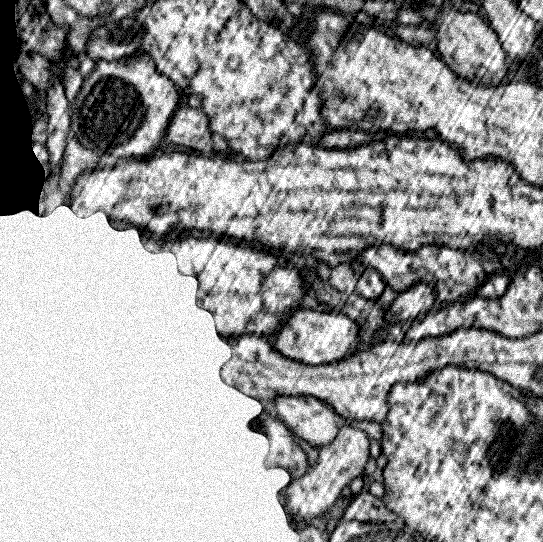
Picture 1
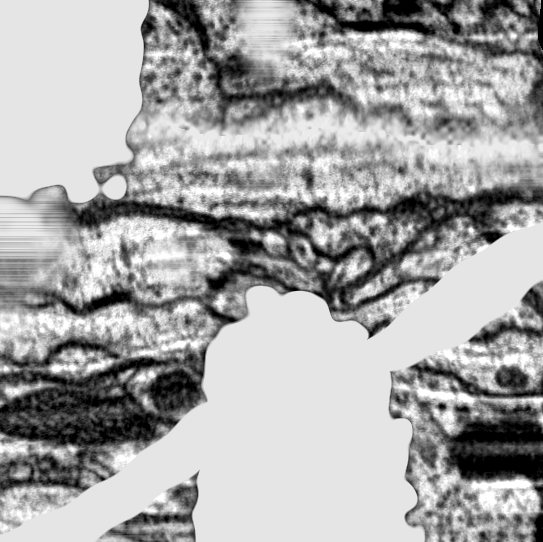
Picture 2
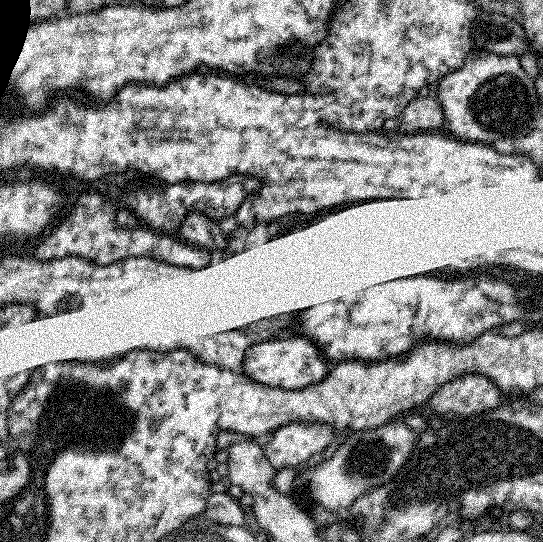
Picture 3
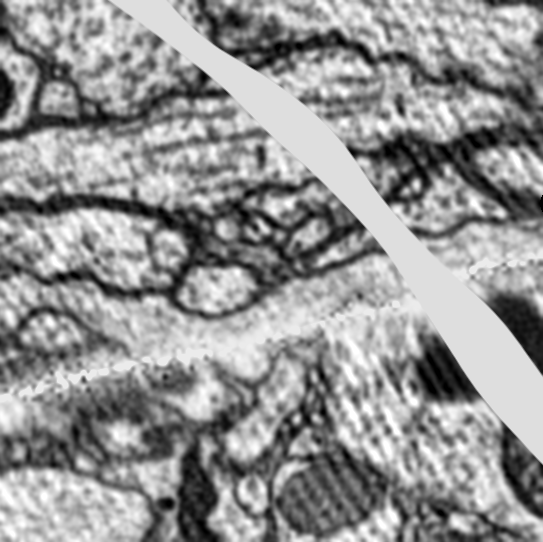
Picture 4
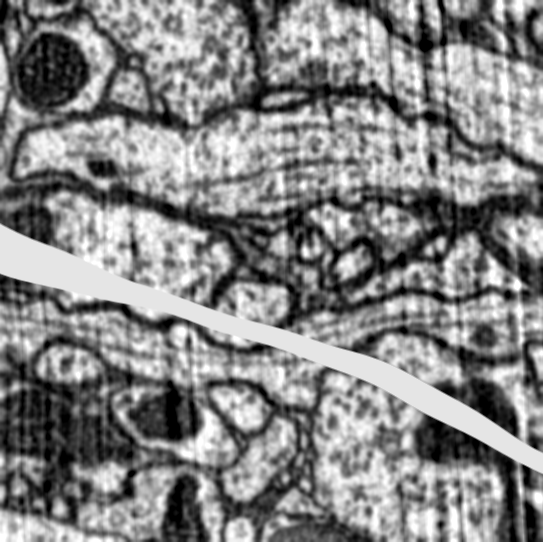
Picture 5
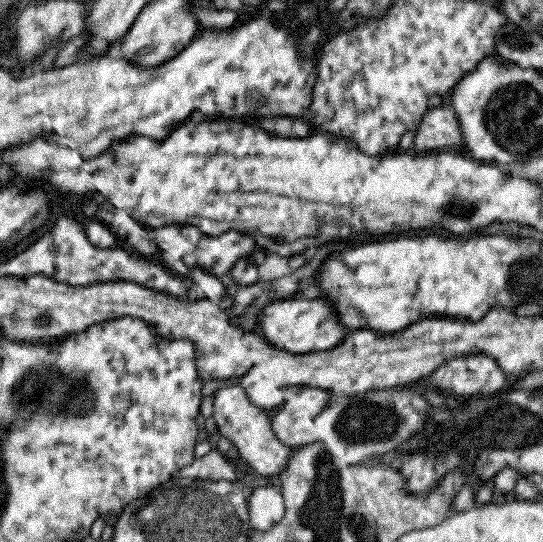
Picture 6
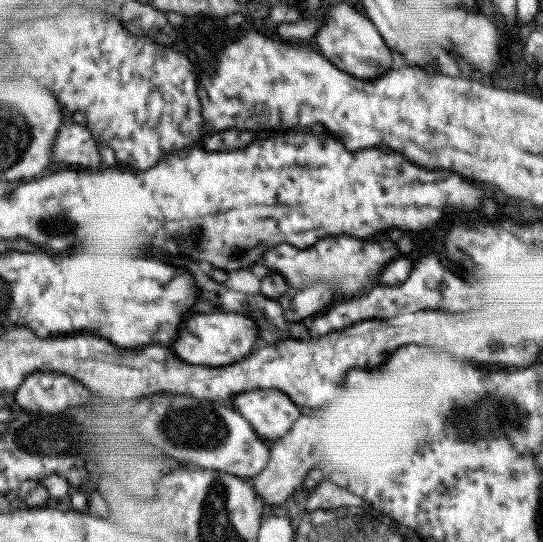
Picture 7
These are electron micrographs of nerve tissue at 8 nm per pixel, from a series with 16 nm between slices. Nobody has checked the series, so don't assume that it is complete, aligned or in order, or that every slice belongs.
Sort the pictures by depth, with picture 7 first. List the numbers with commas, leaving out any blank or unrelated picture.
7, 6, 5, 1, 4, 2, 3

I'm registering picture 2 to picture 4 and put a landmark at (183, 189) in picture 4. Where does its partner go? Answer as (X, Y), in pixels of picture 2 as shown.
(233, 199)

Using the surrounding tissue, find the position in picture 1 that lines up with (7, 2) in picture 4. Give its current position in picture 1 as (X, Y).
(153, 24)

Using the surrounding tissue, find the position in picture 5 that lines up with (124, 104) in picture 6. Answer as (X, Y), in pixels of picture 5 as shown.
(443, 87)

